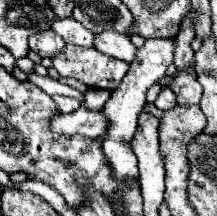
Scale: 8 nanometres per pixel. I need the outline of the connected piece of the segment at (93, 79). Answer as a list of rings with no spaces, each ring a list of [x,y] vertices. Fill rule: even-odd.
[[[66,44],[60,54],[52,58],[60,76],[70,76],[86,84],[88,88],[114,90],[116,82],[128,72],[128,64],[110,56],[104,56],[96,48],[82,48]]]

